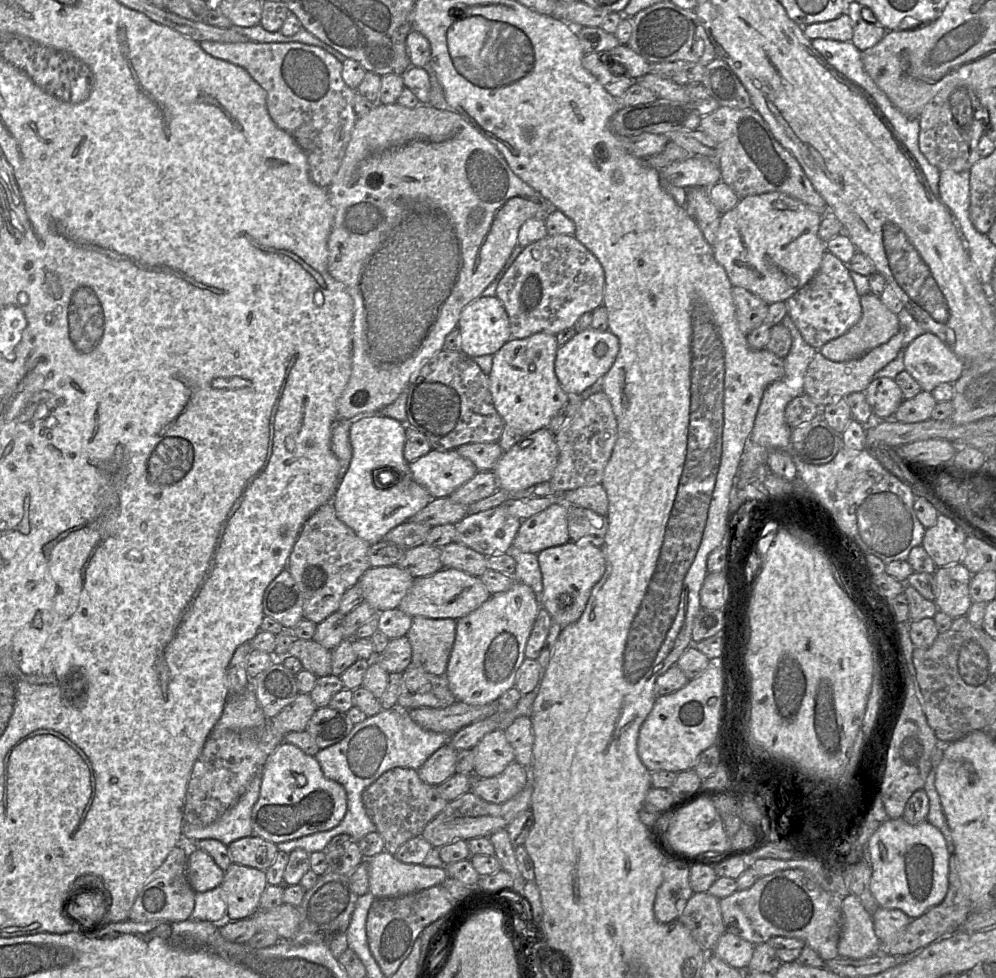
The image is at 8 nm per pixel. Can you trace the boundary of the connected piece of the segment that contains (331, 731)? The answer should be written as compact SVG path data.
M325 706L316 710L305 731L315 739L320 749L324 749L341 741L354 725L346 713Z

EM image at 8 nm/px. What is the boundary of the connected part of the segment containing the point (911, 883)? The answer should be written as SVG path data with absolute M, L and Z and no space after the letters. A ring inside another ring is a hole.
M902 817L888 819L872 834L867 846L872 869L870 891L880 907L898 909L915 919L943 901L948 891L949 853L942 833L927 820L911 825Z

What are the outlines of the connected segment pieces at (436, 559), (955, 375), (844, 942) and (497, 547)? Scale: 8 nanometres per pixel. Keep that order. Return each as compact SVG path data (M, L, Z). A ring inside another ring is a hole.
M422 544L407 549L395 565L410 573L414 578L430 576L443 569L441 547Z
M929 332L909 344L904 365L922 391L927 392L932 392L941 383L955 383L966 368L966 363L946 343Z
M849 894L842 900L838 957L863 959L880 951L881 941L874 932L872 916L856 896Z
M497 506L467 514L455 525L454 542L463 544L486 557L508 551L522 520Z

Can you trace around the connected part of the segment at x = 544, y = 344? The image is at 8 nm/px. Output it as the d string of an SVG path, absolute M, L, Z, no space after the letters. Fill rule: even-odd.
M539 332L523 339L511 338L493 355L492 369L488 375L489 390L494 407L505 425L530 434L547 428L551 419L566 405L569 395L562 389L554 371L558 348L555 335Z

